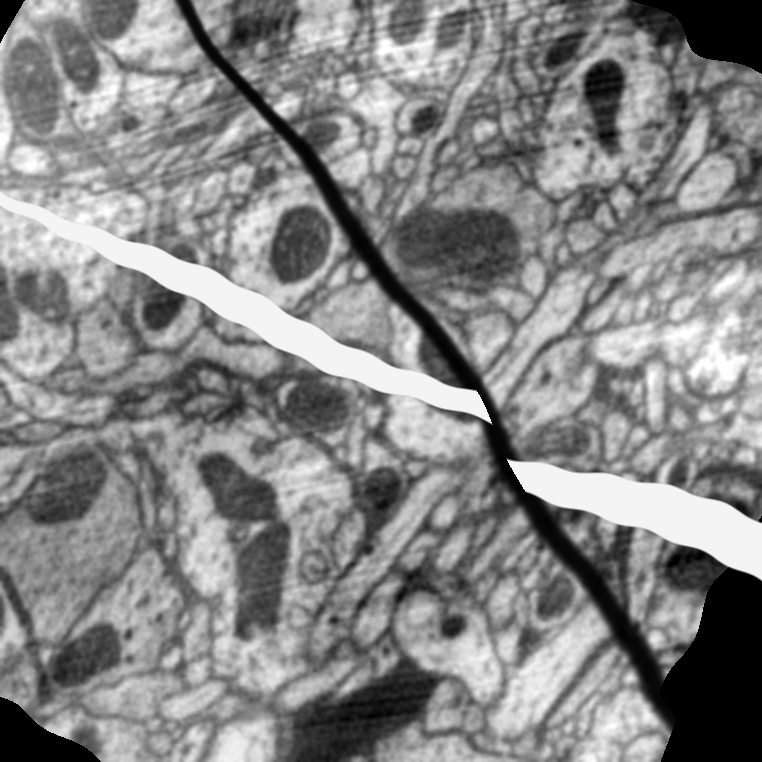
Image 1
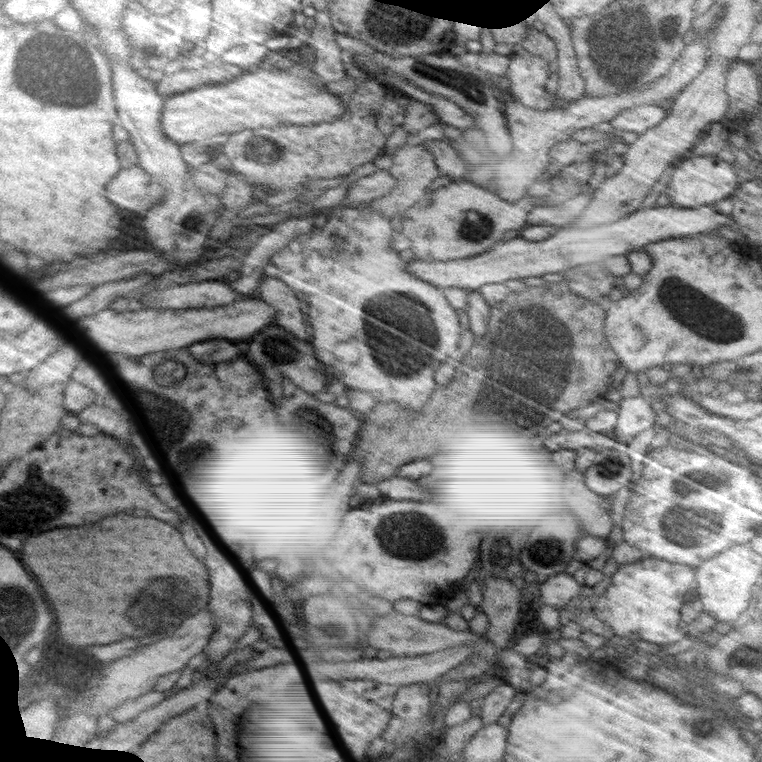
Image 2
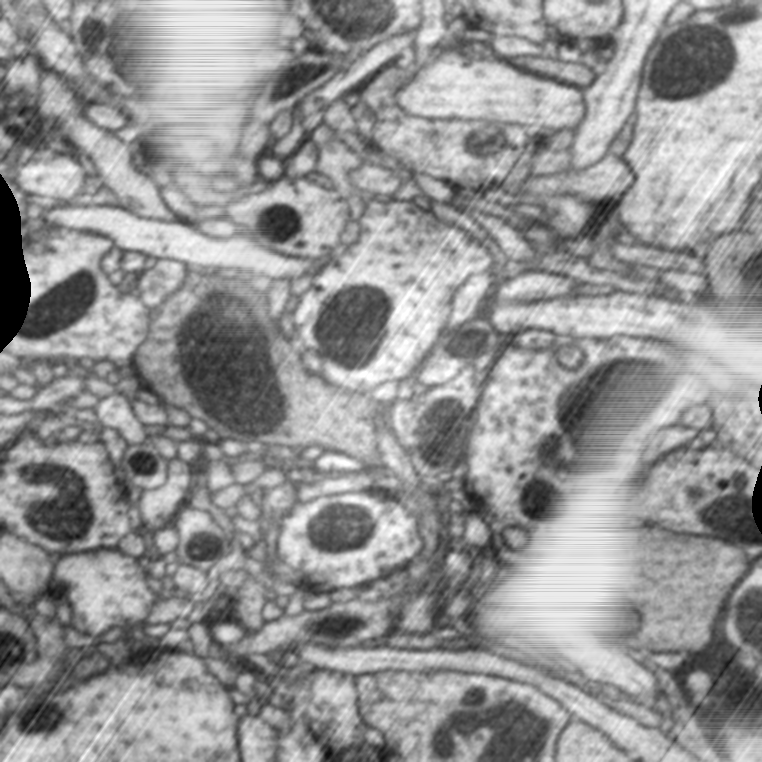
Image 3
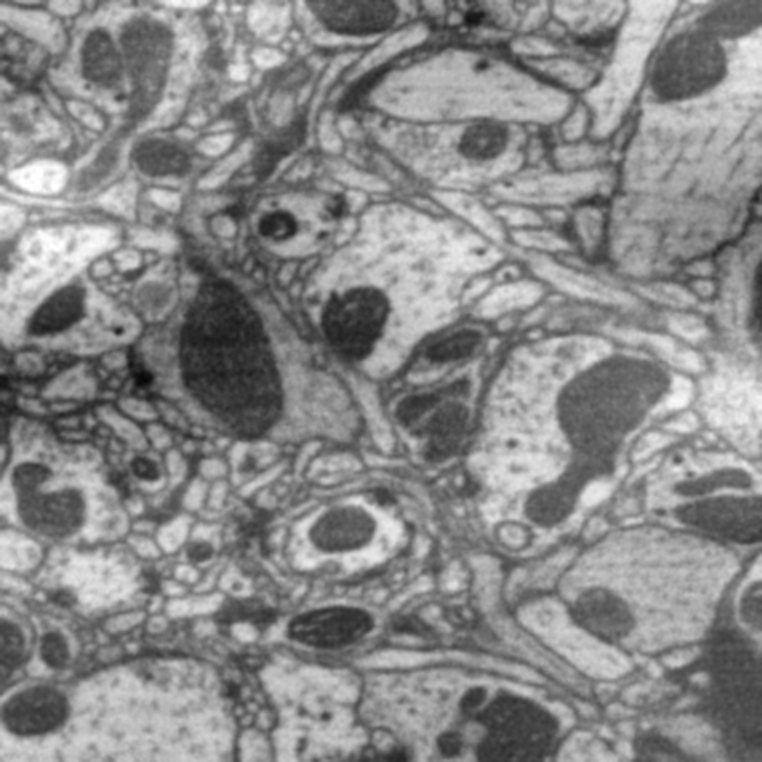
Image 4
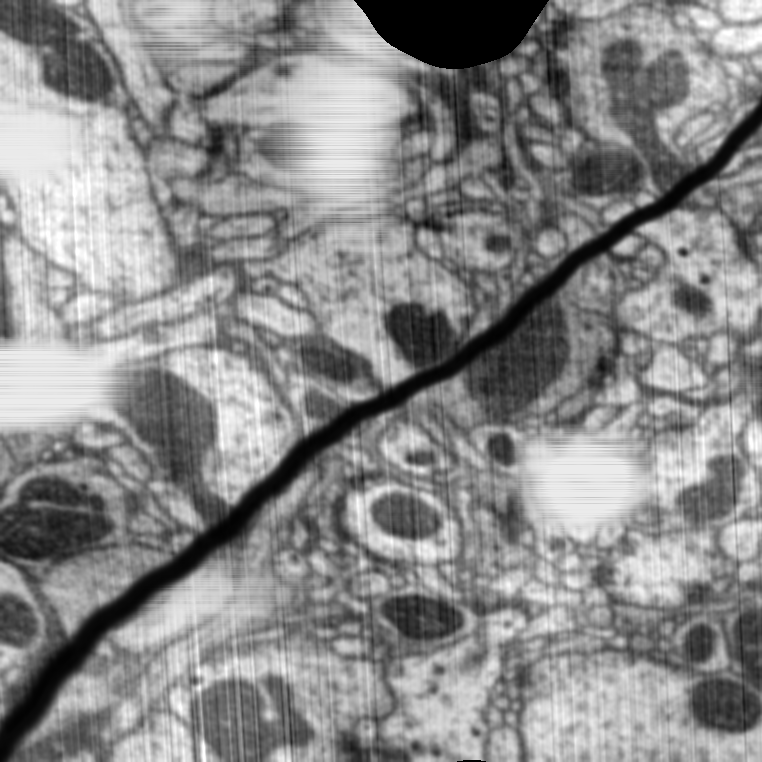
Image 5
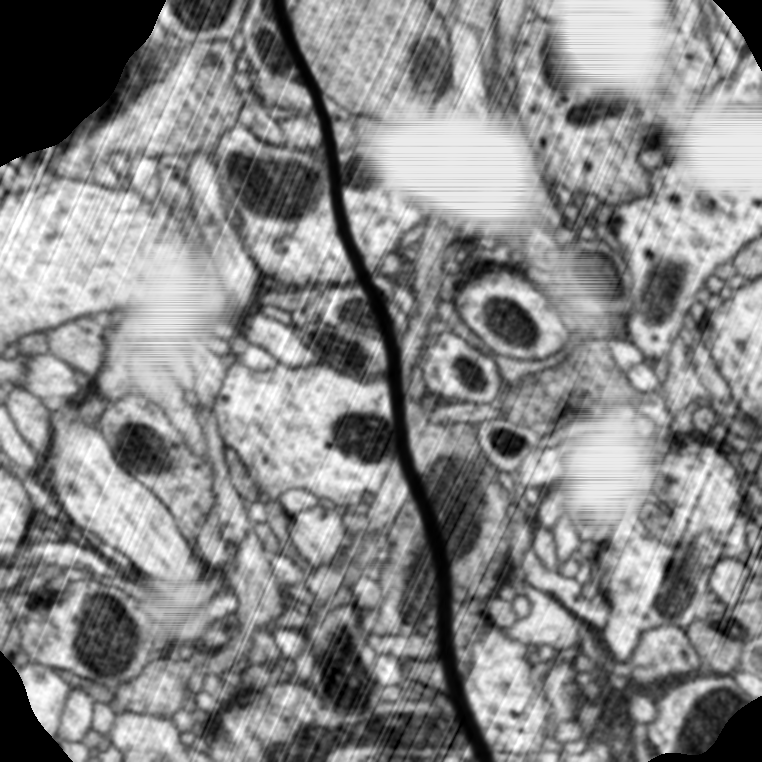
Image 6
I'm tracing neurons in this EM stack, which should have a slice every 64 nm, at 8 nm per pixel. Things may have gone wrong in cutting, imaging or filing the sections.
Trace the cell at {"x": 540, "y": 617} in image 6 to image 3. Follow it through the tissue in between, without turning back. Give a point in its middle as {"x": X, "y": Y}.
{"x": 48, "y": 396}

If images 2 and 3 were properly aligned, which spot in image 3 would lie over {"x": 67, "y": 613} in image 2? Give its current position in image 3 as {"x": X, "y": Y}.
{"x": 704, "y": 621}

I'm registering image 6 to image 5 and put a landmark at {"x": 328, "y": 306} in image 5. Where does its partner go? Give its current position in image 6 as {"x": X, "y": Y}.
{"x": 288, "y": 380}

